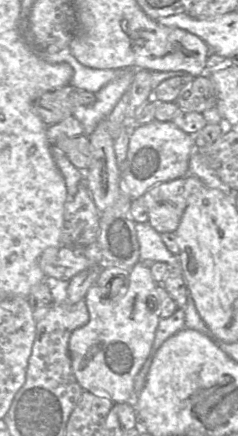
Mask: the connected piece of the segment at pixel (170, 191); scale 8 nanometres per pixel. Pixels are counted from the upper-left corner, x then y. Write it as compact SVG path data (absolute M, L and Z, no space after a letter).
M187 174L148 189L142 201L148 211L148 223L159 234L175 232L190 197L206 187L197 176Z

